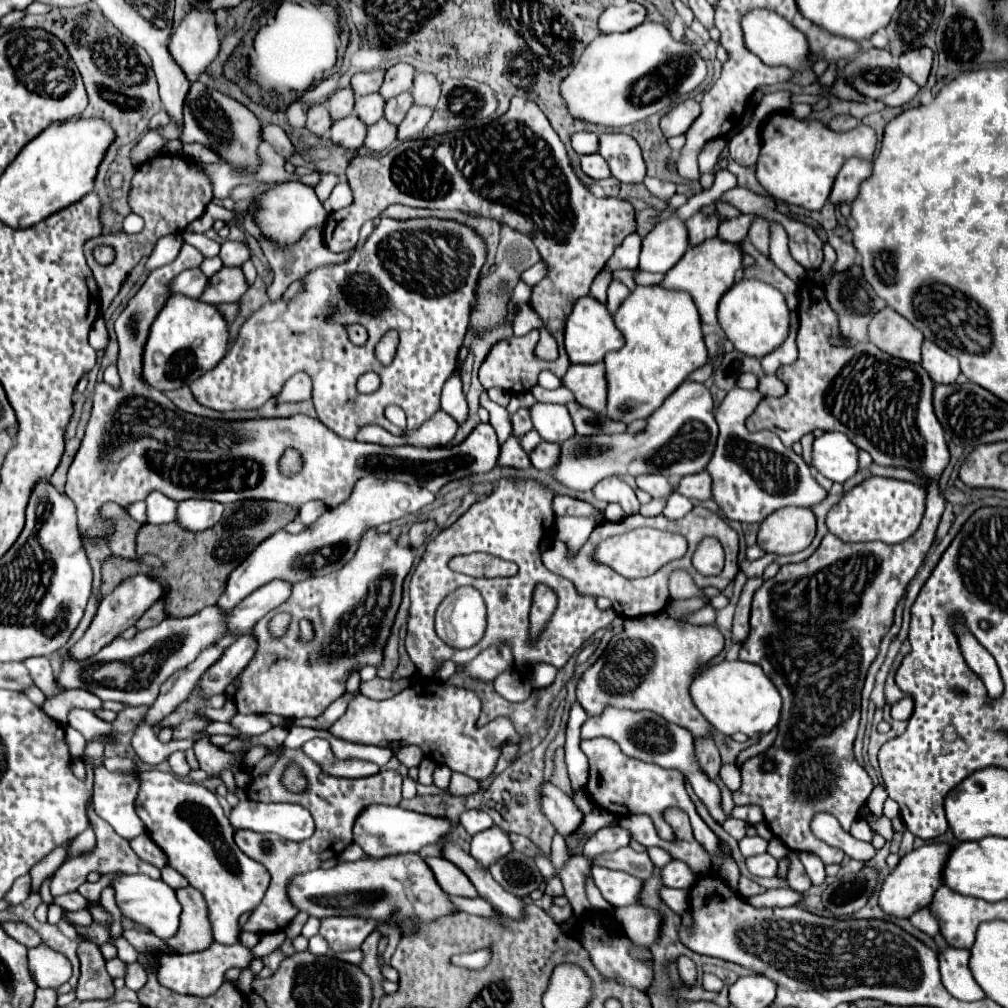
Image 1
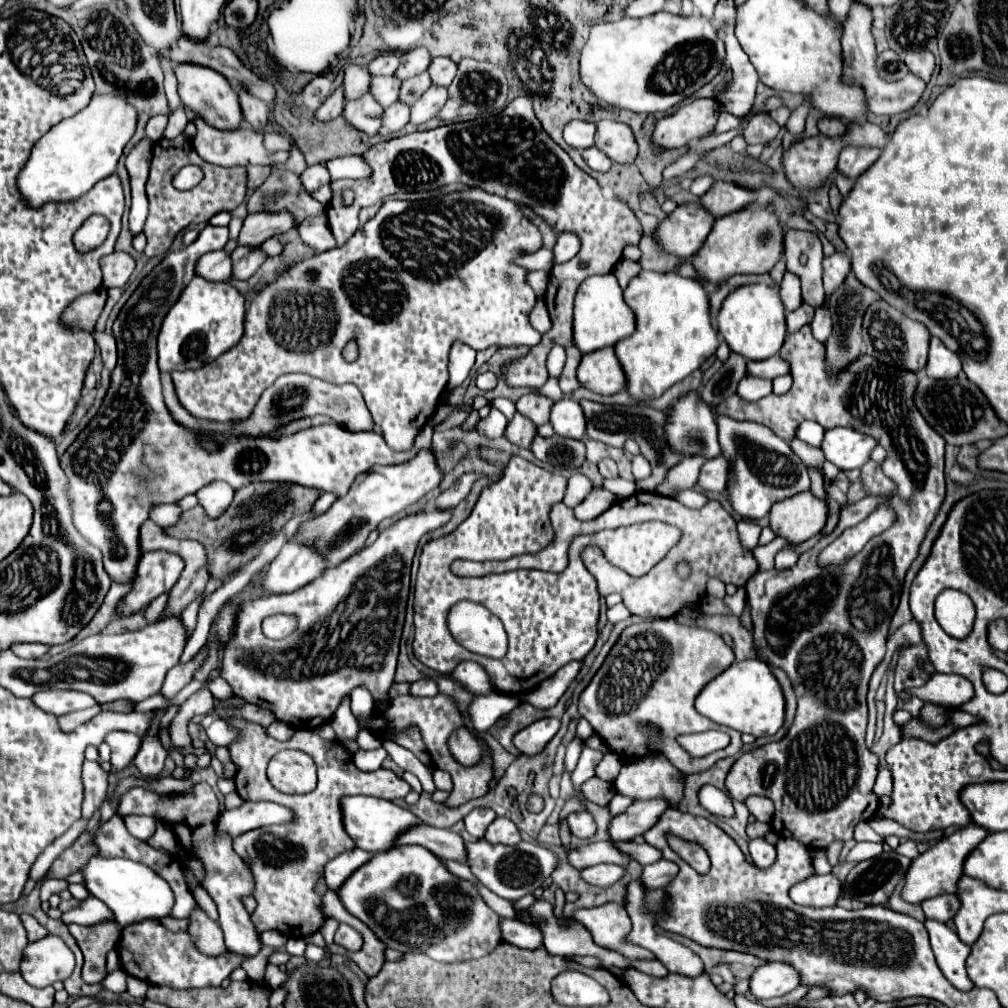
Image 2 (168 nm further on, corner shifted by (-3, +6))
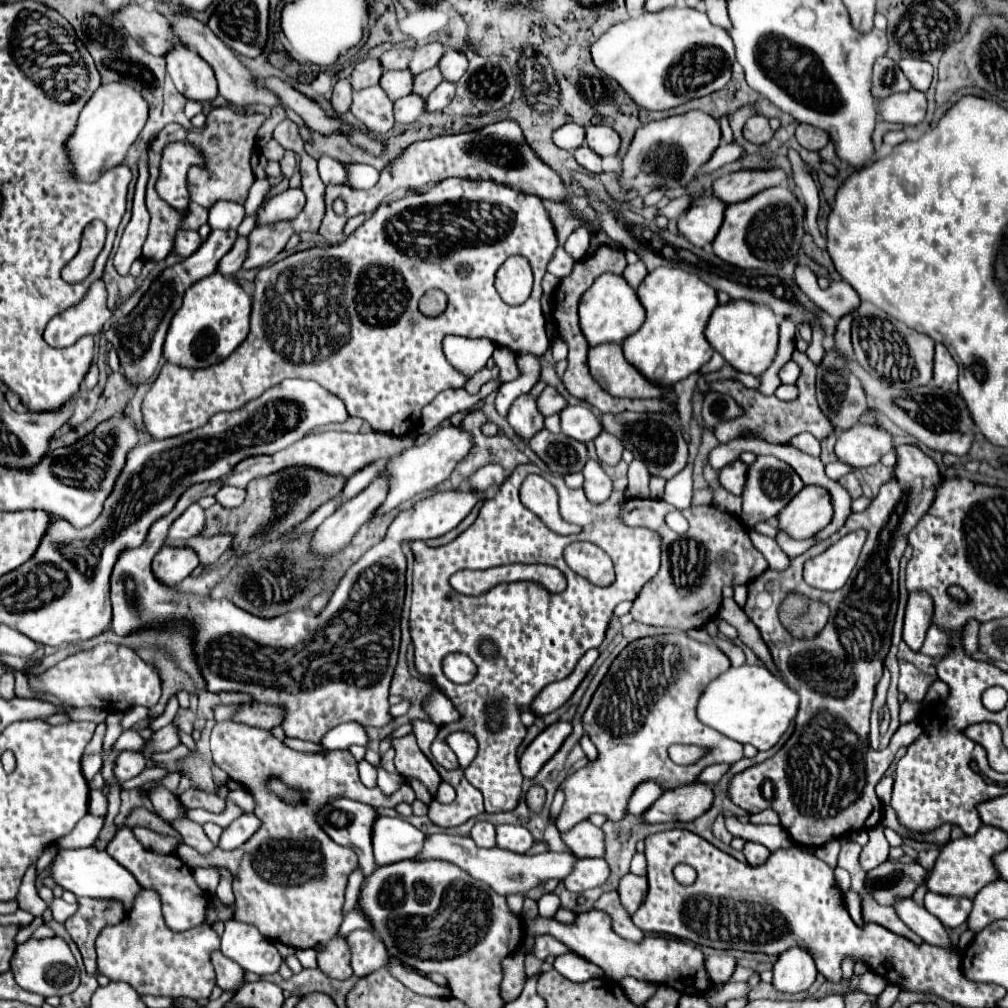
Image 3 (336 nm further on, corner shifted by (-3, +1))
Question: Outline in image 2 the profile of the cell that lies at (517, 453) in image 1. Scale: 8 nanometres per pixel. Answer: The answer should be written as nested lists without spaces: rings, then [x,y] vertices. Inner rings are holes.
[[[515,412],[513,420],[509,420],[509,424],[505,428],[507,440],[517,446],[523,446],[523,448],[531,446],[531,440],[535,438],[535,434],[537,434],[537,426],[519,412]]]

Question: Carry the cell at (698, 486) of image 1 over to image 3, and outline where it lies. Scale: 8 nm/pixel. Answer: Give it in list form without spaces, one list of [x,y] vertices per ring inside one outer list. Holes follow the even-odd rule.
[[[733,461],[731,465],[723,467],[719,471],[719,483],[733,495],[741,495],[743,491],[743,483],[745,483],[745,473],[747,473],[747,465],[743,461]]]

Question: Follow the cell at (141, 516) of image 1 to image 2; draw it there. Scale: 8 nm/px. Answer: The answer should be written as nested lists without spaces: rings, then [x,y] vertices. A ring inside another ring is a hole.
[[[163,504],[163,506],[155,506],[151,510],[151,520],[155,524],[159,524],[161,528],[171,528],[179,522],[183,510],[177,504]]]

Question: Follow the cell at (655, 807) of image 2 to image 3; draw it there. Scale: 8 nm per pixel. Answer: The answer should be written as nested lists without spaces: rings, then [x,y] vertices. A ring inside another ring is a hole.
[[[683,785],[665,791],[643,815],[641,821],[647,825],[669,823],[669,821],[693,821],[705,809],[711,807],[713,791],[709,785]]]

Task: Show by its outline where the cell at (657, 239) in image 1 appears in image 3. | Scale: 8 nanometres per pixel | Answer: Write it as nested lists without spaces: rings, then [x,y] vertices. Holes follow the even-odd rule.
[[[697,197],[695,203],[677,219],[677,229],[693,245],[705,247],[715,239],[723,223],[723,211],[725,205],[717,197]]]

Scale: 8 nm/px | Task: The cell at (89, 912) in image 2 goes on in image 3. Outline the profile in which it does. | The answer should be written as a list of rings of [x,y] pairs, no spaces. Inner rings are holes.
[[[53,899],[53,903],[49,905],[49,909],[53,911],[53,919],[59,923],[65,923],[69,917],[75,915],[75,909],[79,909],[79,903],[69,905],[63,899]]]

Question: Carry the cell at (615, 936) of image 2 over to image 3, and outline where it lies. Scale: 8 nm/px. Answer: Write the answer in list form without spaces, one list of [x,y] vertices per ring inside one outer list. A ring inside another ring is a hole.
[[[599,909],[577,913],[573,923],[559,923],[557,919],[547,919],[541,915],[537,915],[535,919],[525,917],[523,921],[525,921],[525,933],[529,937],[551,933],[551,937],[557,937],[559,941],[563,941],[563,945],[567,945],[573,953],[605,969],[607,971],[605,975],[615,981],[619,981],[625,975],[631,975],[649,983],[671,985],[687,995],[689,993],[703,995],[711,987],[711,979],[703,969],[703,953],[697,947],[679,939],[669,939],[655,934],[645,934],[643,941],[638,944],[627,943],[613,931],[611,919],[605,913],[599,913]]]

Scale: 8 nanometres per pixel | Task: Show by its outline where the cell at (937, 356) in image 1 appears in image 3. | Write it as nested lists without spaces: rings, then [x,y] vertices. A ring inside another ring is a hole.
[[[937,343],[935,345],[935,369],[933,369],[933,383],[937,387],[941,385],[951,385],[957,381],[957,363],[955,359],[951,357],[951,353],[947,351],[945,345]]]

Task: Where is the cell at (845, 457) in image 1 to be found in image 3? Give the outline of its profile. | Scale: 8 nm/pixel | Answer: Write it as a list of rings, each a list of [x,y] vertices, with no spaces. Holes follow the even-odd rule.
[[[857,423],[837,435],[835,455],[853,469],[863,469],[879,463],[879,459],[893,449],[893,437],[881,427]]]

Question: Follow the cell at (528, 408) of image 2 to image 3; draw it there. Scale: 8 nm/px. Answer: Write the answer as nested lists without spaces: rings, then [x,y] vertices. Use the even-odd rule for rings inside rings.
[[[545,387],[543,389],[543,393],[537,397],[537,405],[539,405],[539,411],[545,415],[545,417],[549,417],[549,415],[553,415],[553,413],[559,413],[567,403],[565,403],[565,399],[553,389],[553,387]]]

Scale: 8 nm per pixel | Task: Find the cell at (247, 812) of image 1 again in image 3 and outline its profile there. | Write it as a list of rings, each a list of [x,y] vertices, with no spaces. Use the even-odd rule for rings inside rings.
[[[243,813],[243,817],[237,817],[229,827],[223,829],[221,839],[219,839],[219,847],[221,849],[237,849],[257,829],[259,829],[259,819],[253,813]]]

